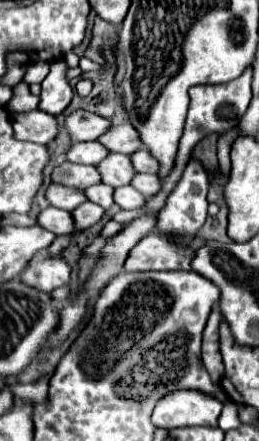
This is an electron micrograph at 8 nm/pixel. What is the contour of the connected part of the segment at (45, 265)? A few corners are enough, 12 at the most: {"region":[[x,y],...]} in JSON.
{"region":[[62,258],[30,260],[20,282],[52,292],[70,280]]}

